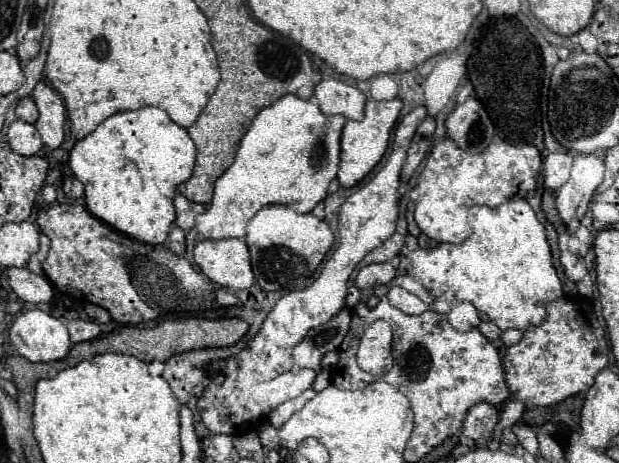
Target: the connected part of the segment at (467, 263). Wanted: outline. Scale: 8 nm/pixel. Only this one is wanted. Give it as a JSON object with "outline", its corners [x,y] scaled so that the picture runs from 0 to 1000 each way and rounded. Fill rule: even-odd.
{"outline":[[[845,430],[816,434],[800,451],[764,447],[758,456],[758,486],[764,495],[764,508],[745,529],[716,525],[703,538],[664,542],[658,551],[661,594],[677,603],[703,641],[716,637],[729,654],[761,650],[771,663],[771,672],[784,676],[809,715],[819,715],[819,711],[848,715],[855,702],[871,698],[880,685],[877,654],[910,641],[911,629],[910,611],[895,577],[890,529],[887,529],[890,518],[884,510],[879,486],[874,486],[868,473],[861,447]]]}

